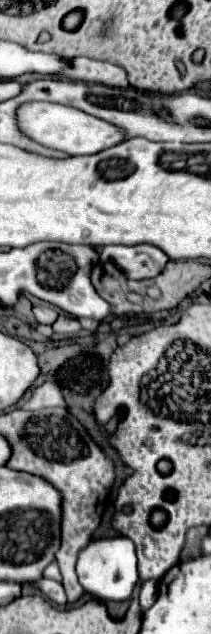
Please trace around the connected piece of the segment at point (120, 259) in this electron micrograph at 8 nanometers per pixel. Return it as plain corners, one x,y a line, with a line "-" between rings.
108,245
104,247
100,261
114,261
128,279
152,279
168,263
168,255
154,245

